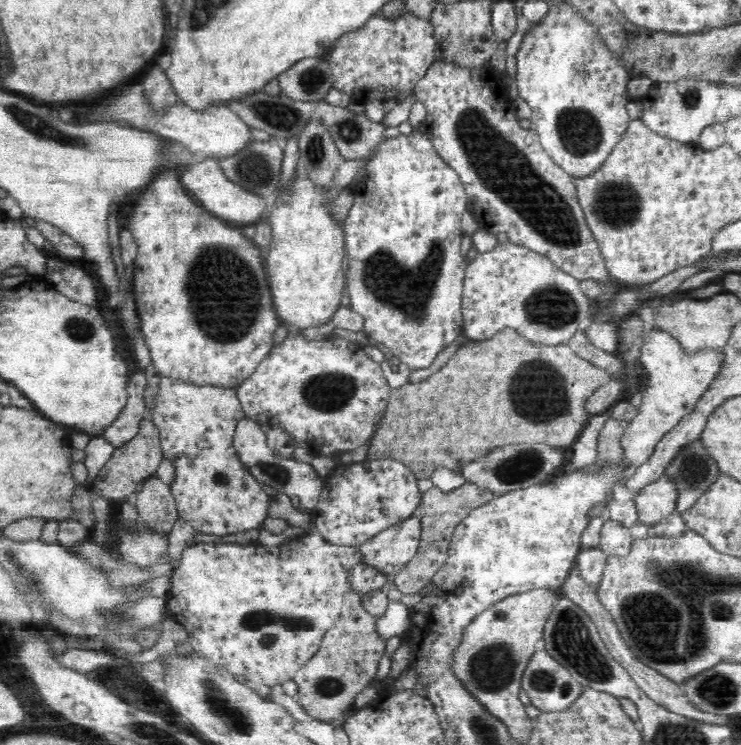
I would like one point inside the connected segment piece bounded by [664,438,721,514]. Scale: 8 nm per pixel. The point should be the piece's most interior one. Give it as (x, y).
(693, 471)

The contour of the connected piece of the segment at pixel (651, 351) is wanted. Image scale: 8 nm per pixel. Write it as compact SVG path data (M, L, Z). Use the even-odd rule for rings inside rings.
M653 327L643 338L645 346L639 360L648 380L642 392L639 413L629 422L621 438L625 461L633 469L644 464L653 455L657 444L697 407L702 396L724 374L725 362L723 349L705 348L689 353L676 338L660 328Z

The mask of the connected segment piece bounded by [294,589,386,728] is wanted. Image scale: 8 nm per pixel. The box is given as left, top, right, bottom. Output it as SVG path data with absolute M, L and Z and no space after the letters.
M349 589L345 592L341 618L326 631L318 652L294 676L298 685L295 698L310 717L343 728L348 720L346 715L355 709L352 706L354 698L376 683L378 662L384 656L385 648L386 638L377 631L376 618L366 612L362 598Z

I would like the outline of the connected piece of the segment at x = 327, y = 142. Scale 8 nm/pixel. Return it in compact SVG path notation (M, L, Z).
M312 120L297 136L300 160L297 176L309 178L316 186L333 182L338 167L345 161L331 134L319 120Z

